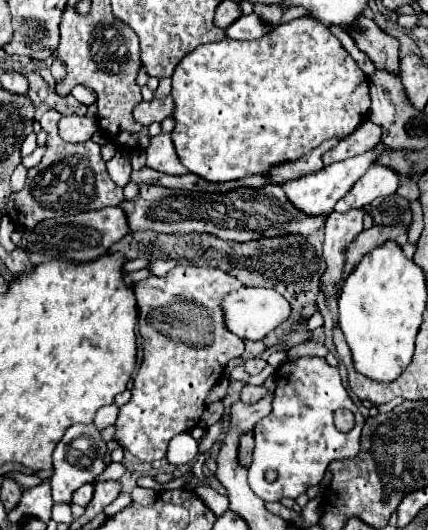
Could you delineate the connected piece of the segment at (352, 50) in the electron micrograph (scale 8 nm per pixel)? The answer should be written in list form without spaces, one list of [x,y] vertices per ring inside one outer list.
[[[329,28],[329,32],[331,32],[335,38],[339,38],[339,42],[343,44],[343,48],[347,48],[347,52],[353,56],[353,60],[357,60],[357,66],[359,66],[367,76],[371,76],[375,64],[355,46],[355,42],[349,38],[349,34],[341,32],[341,28]]]

